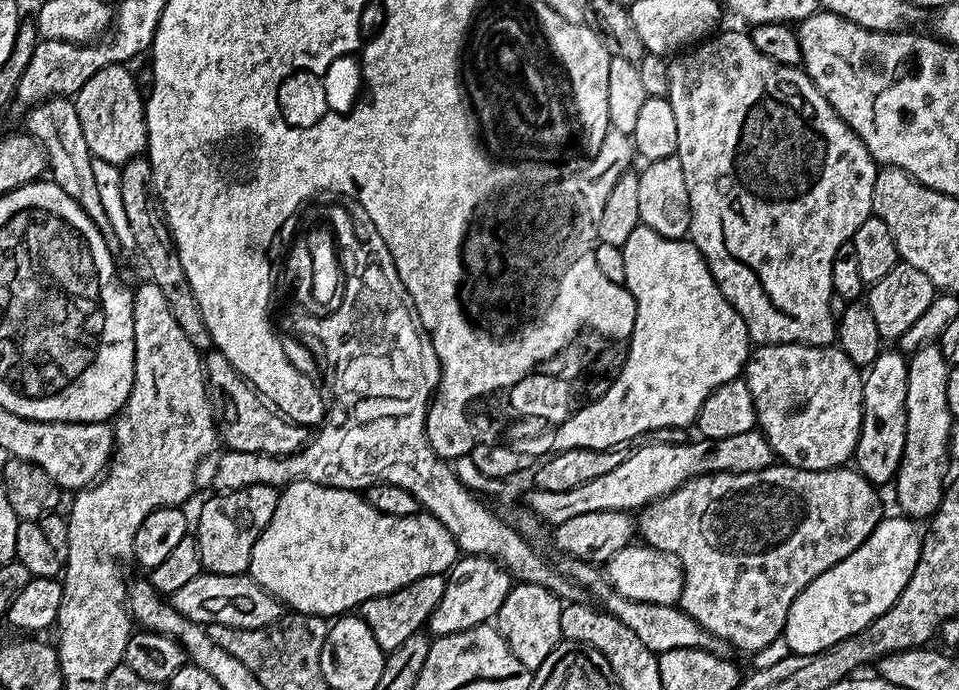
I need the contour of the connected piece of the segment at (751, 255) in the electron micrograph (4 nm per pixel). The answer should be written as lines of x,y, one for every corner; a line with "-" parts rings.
717,31
715,34
699,41
695,46
689,47
687,50
681,51
679,54
673,55
668,60
668,77
670,78
670,86
668,87
668,101
670,107
674,109
674,119
678,126
678,150
676,157
678,162
682,162
682,174
686,177
686,190
690,194
690,226
688,227
688,236
692,244
698,251
704,255
704,261
708,263
710,274
714,278
714,282
718,286
718,290
722,290
722,294
734,306
734,310
738,310
738,314
746,322
746,330
748,331
748,339
753,345
763,346
765,344
818,344
828,346
836,339
836,321
837,319
830,314
830,296
832,294
832,283
830,282
830,262
834,258
834,254
838,254
838,246
849,243
853,234
858,230
858,226
862,226
862,222
866,222
868,216
873,215
872,199
874,198
874,182
878,165
876,159
870,154
870,150
866,150
866,146
854,134
854,130
850,130
850,126
846,126
846,122
842,122
842,118
838,118
838,114
830,106
830,102
818,90
818,86
814,86
814,82
808,77
808,73
803,67
797,66
791,68
785,64
774,62
774,58
766,58
766,54
762,54
762,50
758,50
758,46
754,46
751,35
747,31
744,32
723,32

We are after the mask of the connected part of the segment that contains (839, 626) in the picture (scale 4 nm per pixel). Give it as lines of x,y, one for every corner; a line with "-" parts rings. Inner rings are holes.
895,515
881,520
854,554
818,574
818,578
794,598
783,635
791,653
814,654
826,650
850,634
858,634
871,620
886,614
886,610
894,606
898,594
902,594
906,582
910,582
914,566
920,561
922,543
921,533
916,533
912,525
915,523
903,515

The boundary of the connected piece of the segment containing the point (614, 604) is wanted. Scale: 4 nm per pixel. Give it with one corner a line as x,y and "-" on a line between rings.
568,558
563,561
564,568
562,572
567,579
571,580
573,585
579,586
581,589
589,588
612,615
617,616
626,626
630,626
630,630
634,630
634,634
638,634
638,638
642,638
642,642
646,642
646,646
651,652
661,653
670,650
686,650
687,648
705,648
708,652
719,653
722,648
722,642
714,634
710,634
702,626
698,626
698,622
694,622
694,618
690,618
680,607
670,604
647,604
646,602
634,602
627,600
622,594
618,594
612,585
608,583
608,577
603,571
600,572
595,563

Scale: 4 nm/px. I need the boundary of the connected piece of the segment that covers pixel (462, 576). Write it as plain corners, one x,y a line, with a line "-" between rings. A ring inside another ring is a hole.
461,555
447,573
448,585
442,594
442,602
430,614
426,625
433,637
449,636
462,630
470,630
479,624
487,624
506,602
506,594
512,588
513,577
509,576
499,562
488,556

